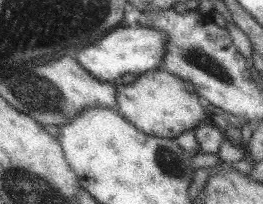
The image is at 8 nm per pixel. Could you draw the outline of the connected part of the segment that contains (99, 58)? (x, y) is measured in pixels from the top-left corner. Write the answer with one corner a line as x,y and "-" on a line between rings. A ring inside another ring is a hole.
118,26
108,31
101,39
78,50
73,57
86,73
97,80
117,83
124,74
142,75
159,69
166,50
167,34
158,29
142,26
130,28

